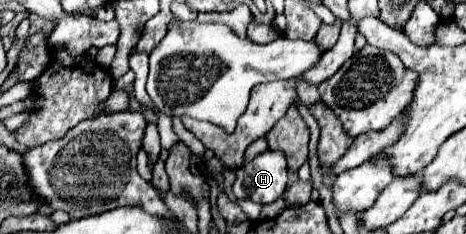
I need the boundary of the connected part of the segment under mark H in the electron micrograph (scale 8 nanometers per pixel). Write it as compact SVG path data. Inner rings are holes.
M264 151L250 163L236 169L232 193L260 205L280 199L286 191L286 157L278 151Z

